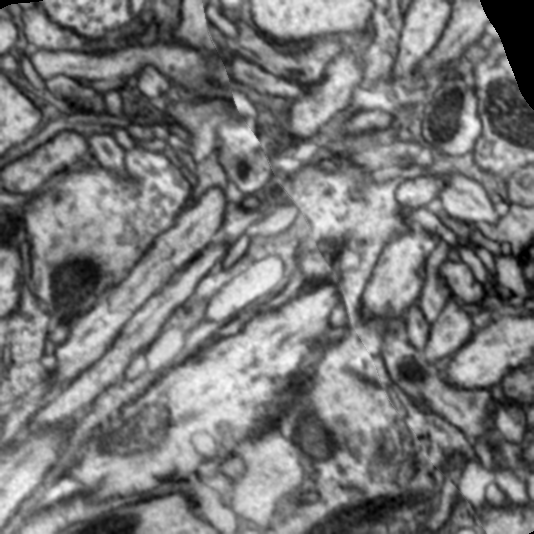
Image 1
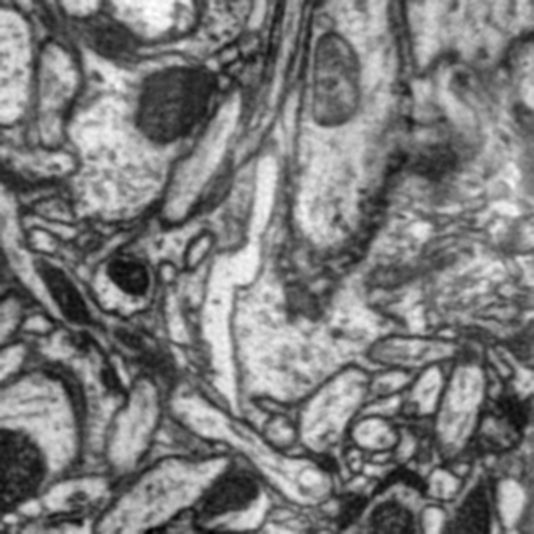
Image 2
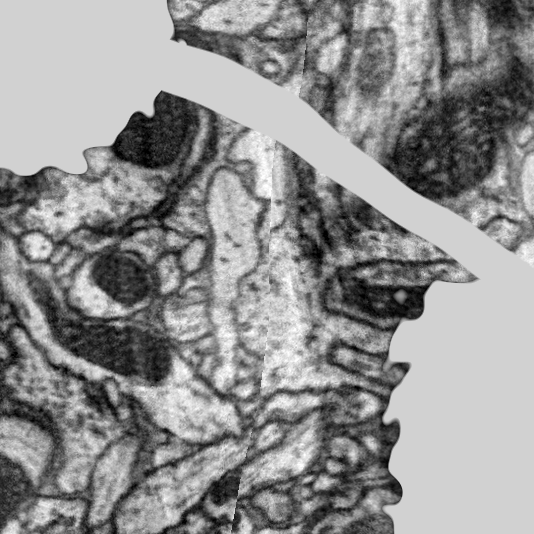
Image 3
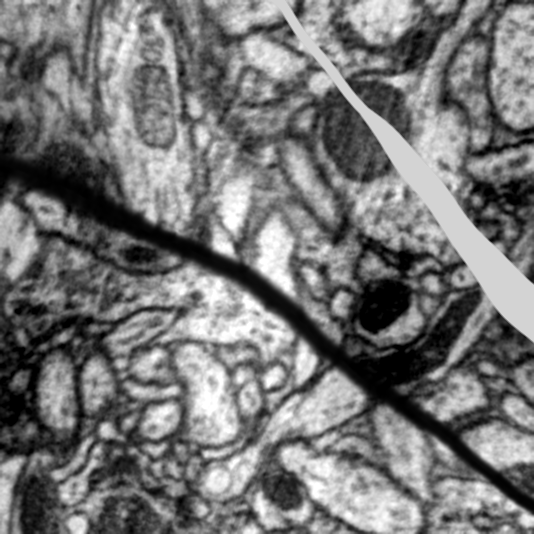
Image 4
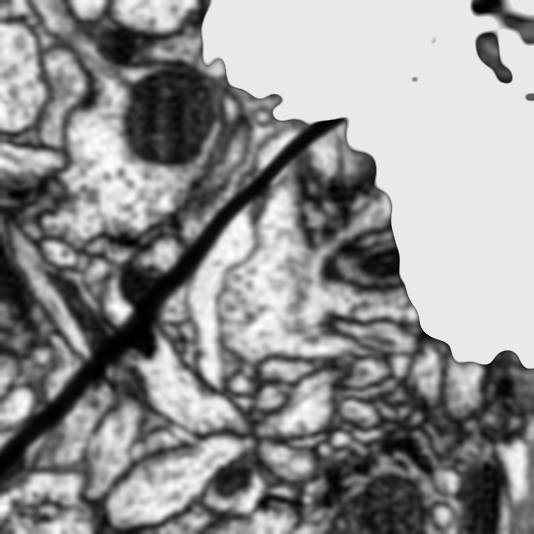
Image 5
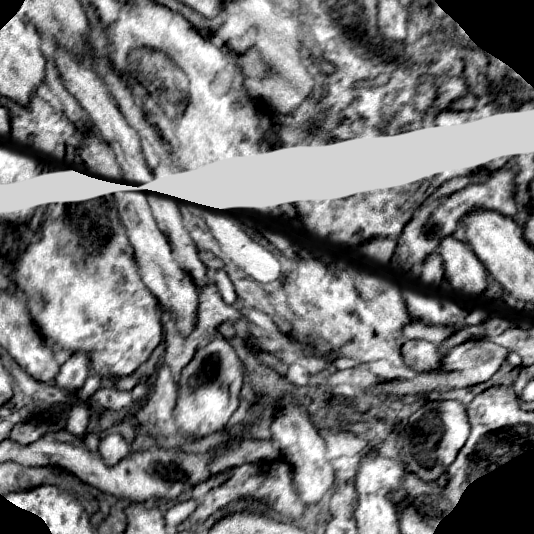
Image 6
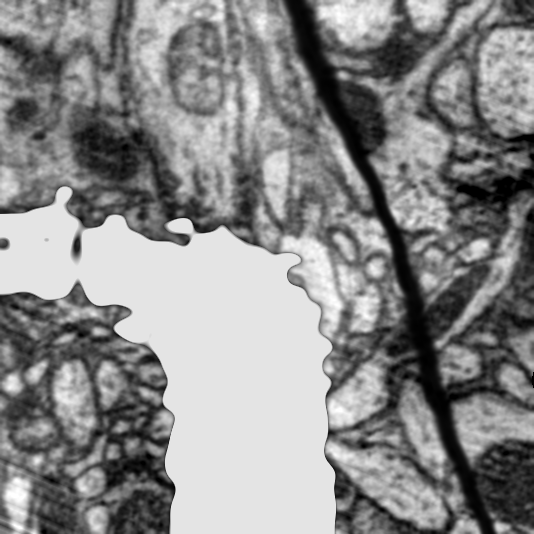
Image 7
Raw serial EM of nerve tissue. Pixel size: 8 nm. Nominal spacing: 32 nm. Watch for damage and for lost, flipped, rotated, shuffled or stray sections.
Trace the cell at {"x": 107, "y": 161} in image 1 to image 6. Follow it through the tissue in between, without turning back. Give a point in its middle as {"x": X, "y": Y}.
{"x": 73, "y": 374}

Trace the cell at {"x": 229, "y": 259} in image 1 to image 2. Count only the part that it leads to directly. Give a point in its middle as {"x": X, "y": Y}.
{"x": 200, "y": 247}

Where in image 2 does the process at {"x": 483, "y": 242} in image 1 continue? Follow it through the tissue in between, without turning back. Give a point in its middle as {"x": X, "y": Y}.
{"x": 323, "y": 425}

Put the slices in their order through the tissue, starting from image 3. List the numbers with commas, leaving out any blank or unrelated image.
3, 5, 4, 7, 2, 6, 1

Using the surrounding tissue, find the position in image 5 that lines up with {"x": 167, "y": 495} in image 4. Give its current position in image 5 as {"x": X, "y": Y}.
{"x": 351, "y": 476}

